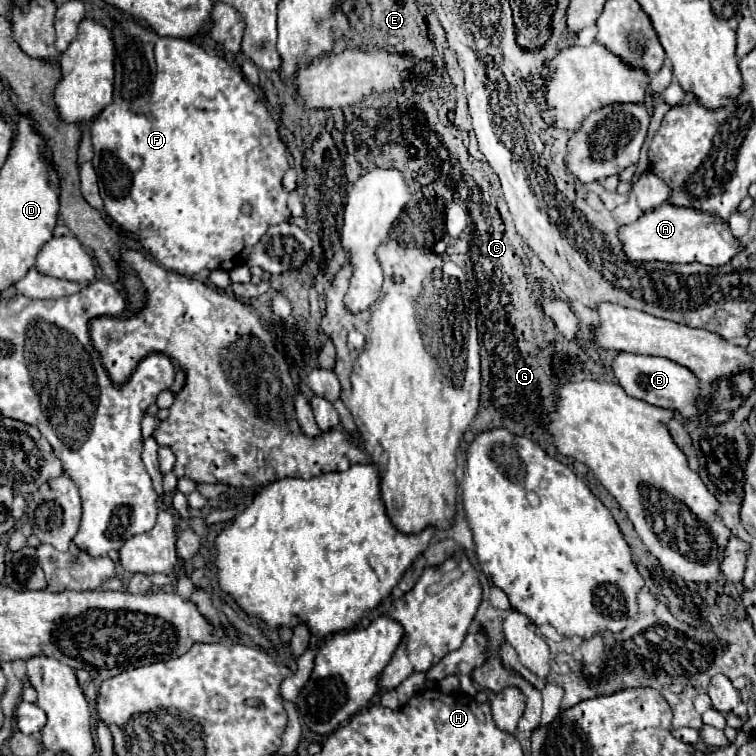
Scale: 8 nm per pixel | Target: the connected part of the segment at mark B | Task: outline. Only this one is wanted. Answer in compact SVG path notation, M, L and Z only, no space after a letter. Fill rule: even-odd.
M618 353L612 361L612 371L614 377L618 379L620 387L636 399L648 401L652 405L658 407L666 407L666 409L674 409L678 411L682 417L696 421L700 417L698 409L696 409L696 389L698 389L698 379L694 377L694 373L670 359L664 357L648 357L648 355L634 355L634 353Z

